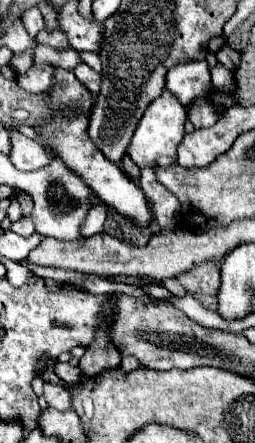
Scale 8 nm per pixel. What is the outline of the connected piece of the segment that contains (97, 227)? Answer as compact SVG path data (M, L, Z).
M96 203L96 207L92 207L86 215L86 221L84 221L84 227L82 227L82 235L84 237L90 237L90 235L96 235L102 231L102 225L104 225L104 219L106 219L106 205L104 203Z

